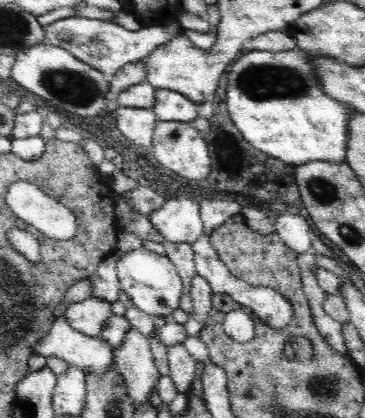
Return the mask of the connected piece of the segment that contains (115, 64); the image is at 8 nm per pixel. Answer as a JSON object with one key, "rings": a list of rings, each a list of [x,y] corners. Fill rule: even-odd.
{"rings":[[[79,16],[59,19],[59,21],[45,26],[44,31],[45,45],[57,45],[69,50],[81,61],[85,61],[103,72],[109,82],[113,80],[118,71],[121,71],[122,67],[143,58],[147,59],[156,47],[167,43],[175,36],[174,33],[167,32],[165,27],[161,26],[149,26],[139,31],[128,31],[118,23]]]}

